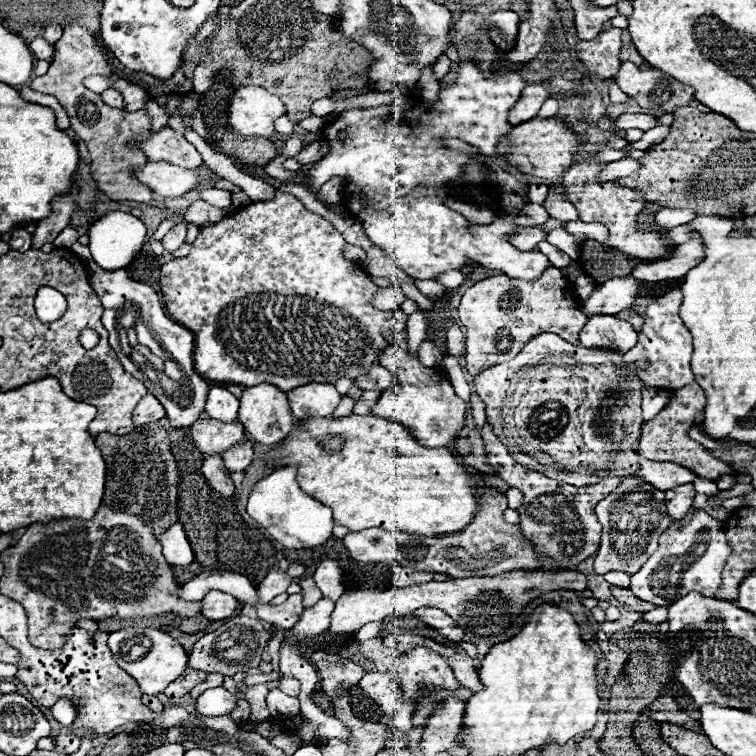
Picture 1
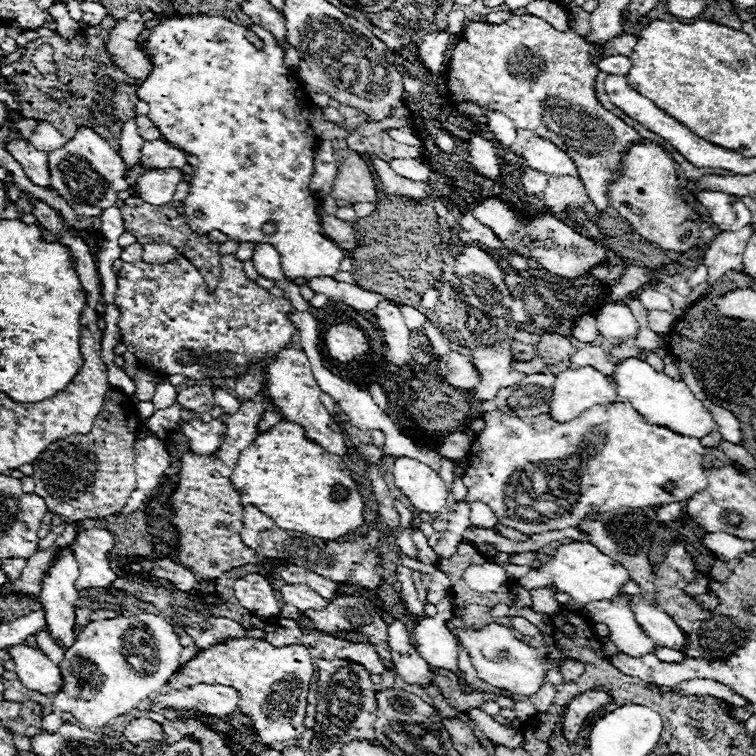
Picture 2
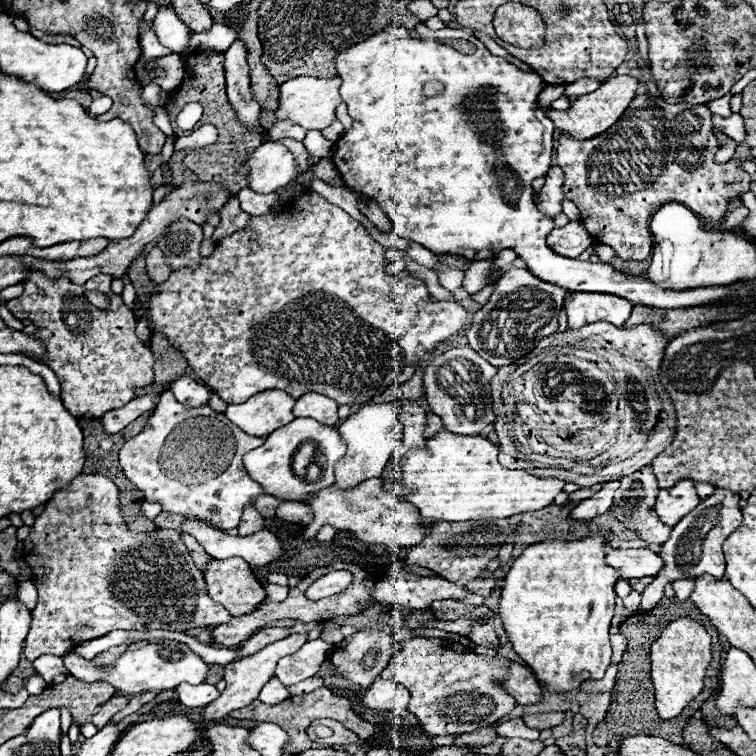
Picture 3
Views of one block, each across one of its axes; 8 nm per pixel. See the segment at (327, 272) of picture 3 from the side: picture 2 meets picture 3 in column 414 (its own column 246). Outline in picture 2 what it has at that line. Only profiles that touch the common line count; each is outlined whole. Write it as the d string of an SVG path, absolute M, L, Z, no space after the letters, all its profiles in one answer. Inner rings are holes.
M180 254L176 260L166 264L148 264L134 262L124 264L118 278L114 304L120 308L120 340L126 344L142 368L154 370L158 374L182 374L186 378L230 378L244 374L252 364L258 364L266 358L274 358L286 344L292 340L296 328L286 318L292 310L292 304L286 298L276 298L268 290L260 288L256 282L244 276L242 262L234 258L234 272L221 272L216 290L208 290L202 274Z

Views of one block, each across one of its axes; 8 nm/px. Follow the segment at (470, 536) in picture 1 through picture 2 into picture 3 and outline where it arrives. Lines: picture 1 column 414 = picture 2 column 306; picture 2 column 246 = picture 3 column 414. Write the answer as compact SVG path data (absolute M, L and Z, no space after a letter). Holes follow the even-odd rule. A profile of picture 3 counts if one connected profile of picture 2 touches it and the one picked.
M378 478L372 480L364 480L362 484L358 484L352 490L338 490L336 486L324 488L320 490L310 502L306 502L312 506L314 510L314 520L306 526L306 530L302 534L304 540L314 540L314 536L318 534L318 530L326 524L332 524L334 530L348 530L352 532L358 540L368 542L368 544L384 544L389 548L418 546L422 542L424 536L430 534L432 524L430 520L424 520L416 506L412 506L410 502L388 494L382 488L382 482Z

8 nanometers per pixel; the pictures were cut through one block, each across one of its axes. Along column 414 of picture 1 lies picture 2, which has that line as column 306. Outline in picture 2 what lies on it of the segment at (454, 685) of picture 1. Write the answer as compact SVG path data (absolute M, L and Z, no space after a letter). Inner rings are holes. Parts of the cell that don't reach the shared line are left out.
M230 638L216 646L202 648L188 664L174 672L168 680L172 690L184 690L196 684L222 684L232 686L240 694L238 712L248 714L254 722L260 742L294 740L304 732L306 696L310 678L314 674L314 658L302 644L276 648L258 638ZM246 706L252 706L246 710Z

